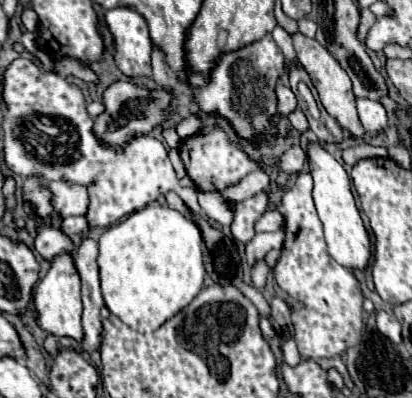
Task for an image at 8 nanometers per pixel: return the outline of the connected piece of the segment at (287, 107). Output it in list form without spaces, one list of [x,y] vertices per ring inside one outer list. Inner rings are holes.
[[[279,84],[277,86],[277,96],[279,96],[279,112],[283,116],[289,116],[291,112],[295,112],[295,108],[297,108],[297,96],[293,94],[293,90],[289,86]]]

